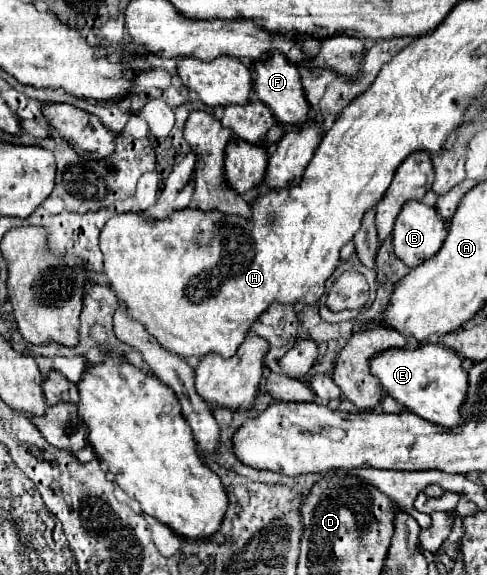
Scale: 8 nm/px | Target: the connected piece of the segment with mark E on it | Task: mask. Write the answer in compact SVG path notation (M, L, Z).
M424 343L418 349L404 351L384 351L384 355L372 359L372 373L376 373L384 391L414 415L442 427L458 427L464 423L460 407L468 393L468 369L456 351L442 343Z

